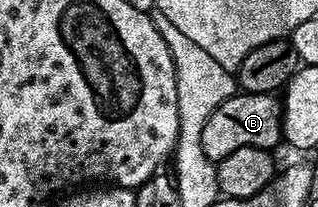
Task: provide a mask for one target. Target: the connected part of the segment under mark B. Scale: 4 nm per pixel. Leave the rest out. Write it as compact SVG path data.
M242 92L229 96L212 110L204 123L200 146L204 148L204 154L210 161L217 162L228 158L232 150L240 150L244 146L274 150L283 140L282 105L279 97L268 92Z

